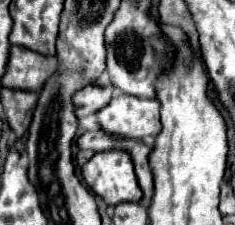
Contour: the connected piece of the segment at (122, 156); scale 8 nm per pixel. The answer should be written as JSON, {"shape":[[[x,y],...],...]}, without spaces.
{"shape":[[[127,150],[97,152],[81,170],[87,186],[99,194],[107,206],[121,202],[139,202],[141,188],[133,172],[133,160]]]}

